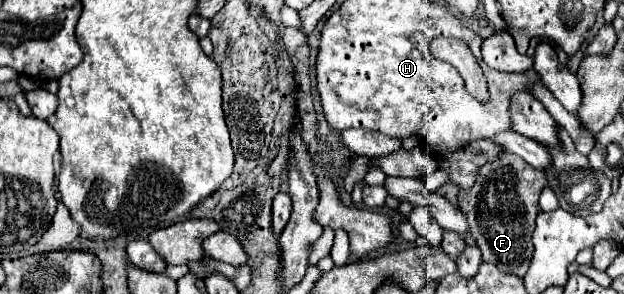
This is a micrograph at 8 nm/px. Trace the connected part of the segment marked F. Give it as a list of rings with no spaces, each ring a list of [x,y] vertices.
[[[510,152],[480,168],[476,184],[470,190],[458,192],[458,206],[468,216],[470,234],[482,250],[484,262],[498,266],[498,270],[514,276],[524,276],[532,260],[532,232],[534,220],[540,212],[538,196],[546,186],[546,174],[534,170],[522,158]]]

